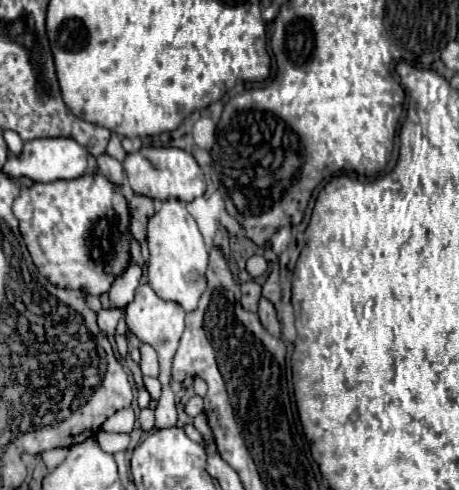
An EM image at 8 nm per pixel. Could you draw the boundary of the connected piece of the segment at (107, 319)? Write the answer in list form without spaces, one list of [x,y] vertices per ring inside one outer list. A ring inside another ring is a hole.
[[[101,310],[101,312],[97,314],[99,328],[101,328],[105,334],[115,334],[117,320],[119,320],[119,310]]]

